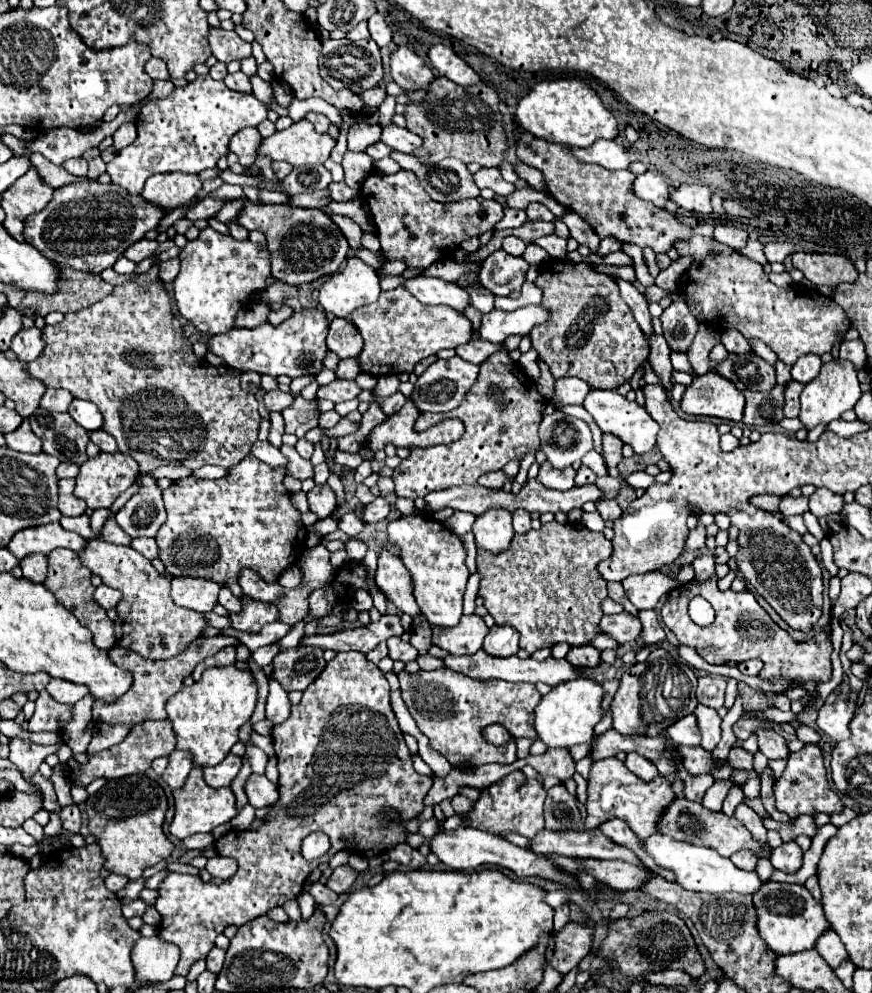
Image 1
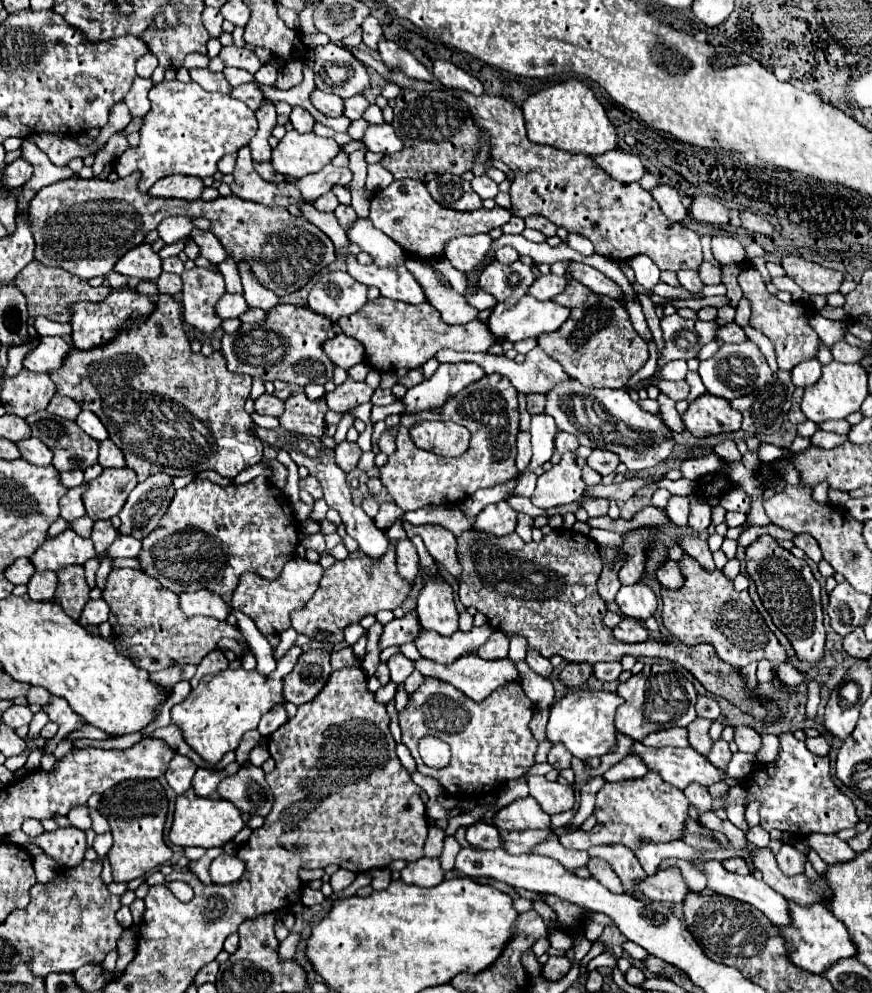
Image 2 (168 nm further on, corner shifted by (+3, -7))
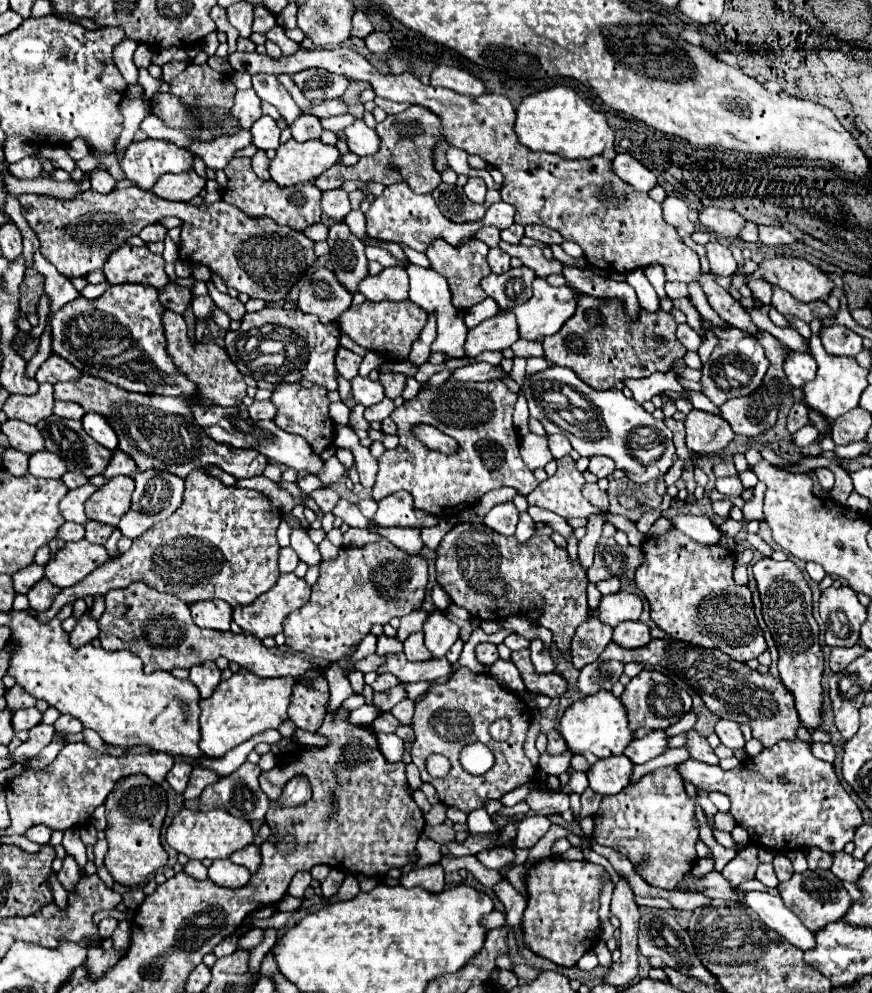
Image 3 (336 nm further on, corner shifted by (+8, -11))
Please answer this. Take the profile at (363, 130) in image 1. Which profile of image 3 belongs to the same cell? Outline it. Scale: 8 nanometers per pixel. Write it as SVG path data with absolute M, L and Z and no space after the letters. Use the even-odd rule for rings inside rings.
M298 116L298 120L294 120L290 124L290 130L292 130L292 138L296 142L314 140L314 138L320 138L320 134L322 134L322 126L316 116Z

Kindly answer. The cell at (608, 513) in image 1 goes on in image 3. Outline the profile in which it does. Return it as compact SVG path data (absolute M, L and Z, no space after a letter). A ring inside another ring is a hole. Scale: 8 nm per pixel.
M584 484L582 494L586 500L590 500L598 508L608 508L608 494L598 488L598 484Z

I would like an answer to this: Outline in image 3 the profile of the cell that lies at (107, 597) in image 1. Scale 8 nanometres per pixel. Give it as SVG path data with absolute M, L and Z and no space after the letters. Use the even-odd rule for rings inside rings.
M84 614L76 628L70 632L70 646L80 648L84 644L90 644L98 636L98 622L90 618L90 614Z

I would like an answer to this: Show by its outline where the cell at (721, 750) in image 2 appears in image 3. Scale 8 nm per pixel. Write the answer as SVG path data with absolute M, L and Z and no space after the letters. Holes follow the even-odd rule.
M694 728L686 732L686 744L684 746L690 752L692 760L698 760L698 762L704 762L704 764L718 764L718 756L708 746L706 738L700 732L696 732Z

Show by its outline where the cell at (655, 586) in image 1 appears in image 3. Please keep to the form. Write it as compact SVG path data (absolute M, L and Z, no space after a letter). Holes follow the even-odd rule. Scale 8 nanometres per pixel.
M616 592L610 596L604 596L598 606L598 618L600 622L616 628L620 622L626 620L638 620L642 612L642 600L636 594L630 592Z

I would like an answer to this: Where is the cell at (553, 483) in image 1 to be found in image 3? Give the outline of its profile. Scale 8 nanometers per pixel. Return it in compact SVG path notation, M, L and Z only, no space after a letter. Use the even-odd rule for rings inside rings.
M566 456L566 458L558 460L558 472L556 472L554 476L550 476L548 480L540 482L540 486L538 486L534 492L530 492L530 494L526 496L526 500L528 500L530 506L538 506L538 508L542 508L542 510L550 510L550 512L554 512L554 514L558 514L558 516L562 516L562 518L572 518L572 516L590 518L590 516L594 516L594 514L608 514L608 510L594 508L594 506L580 494L584 482L586 482L586 480L584 480L582 472L576 470L576 462L574 462L570 456Z

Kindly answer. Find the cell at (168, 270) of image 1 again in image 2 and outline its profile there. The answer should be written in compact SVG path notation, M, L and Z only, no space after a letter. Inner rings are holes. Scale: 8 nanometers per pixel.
M161 272L161 276L157 278L157 288L159 288L159 292L163 292L163 294L177 294L179 292L179 288L183 286L181 284L181 276L179 274L171 274L171 272Z

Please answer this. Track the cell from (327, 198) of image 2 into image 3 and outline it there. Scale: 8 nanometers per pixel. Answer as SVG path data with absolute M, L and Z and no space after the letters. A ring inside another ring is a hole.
M340 188L338 190L326 190L322 194L322 210L330 218L334 218L336 222L342 222L346 218L346 214L350 212L348 192L340 190Z

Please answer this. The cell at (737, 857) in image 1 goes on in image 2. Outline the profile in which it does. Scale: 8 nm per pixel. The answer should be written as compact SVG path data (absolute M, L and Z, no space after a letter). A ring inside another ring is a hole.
M727 858L723 860L723 866L729 870L729 872L737 872L737 874L749 874L749 866L743 858Z

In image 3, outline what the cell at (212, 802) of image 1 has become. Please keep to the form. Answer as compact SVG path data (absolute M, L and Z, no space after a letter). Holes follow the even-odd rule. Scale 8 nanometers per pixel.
M184 808L170 824L166 832L166 842L176 850L186 854L192 860L218 860L218 858L230 858L234 852L246 848L254 842L252 824L248 820L230 816L222 810L210 810L210 812L192 812Z

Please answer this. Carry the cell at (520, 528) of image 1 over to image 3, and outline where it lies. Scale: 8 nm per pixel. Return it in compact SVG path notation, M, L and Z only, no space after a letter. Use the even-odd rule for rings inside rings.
M520 512L520 522L518 522L518 528L516 528L516 538L520 542L526 542L532 534L534 534L536 526L534 526L534 520L528 516L528 512Z

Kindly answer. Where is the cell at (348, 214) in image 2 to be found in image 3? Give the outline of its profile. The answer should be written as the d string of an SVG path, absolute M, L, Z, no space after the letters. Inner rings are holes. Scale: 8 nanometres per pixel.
M336 222L328 234L330 262L338 282L348 290L356 292L358 284L368 276L368 258L364 254L364 244L352 236L344 222Z

